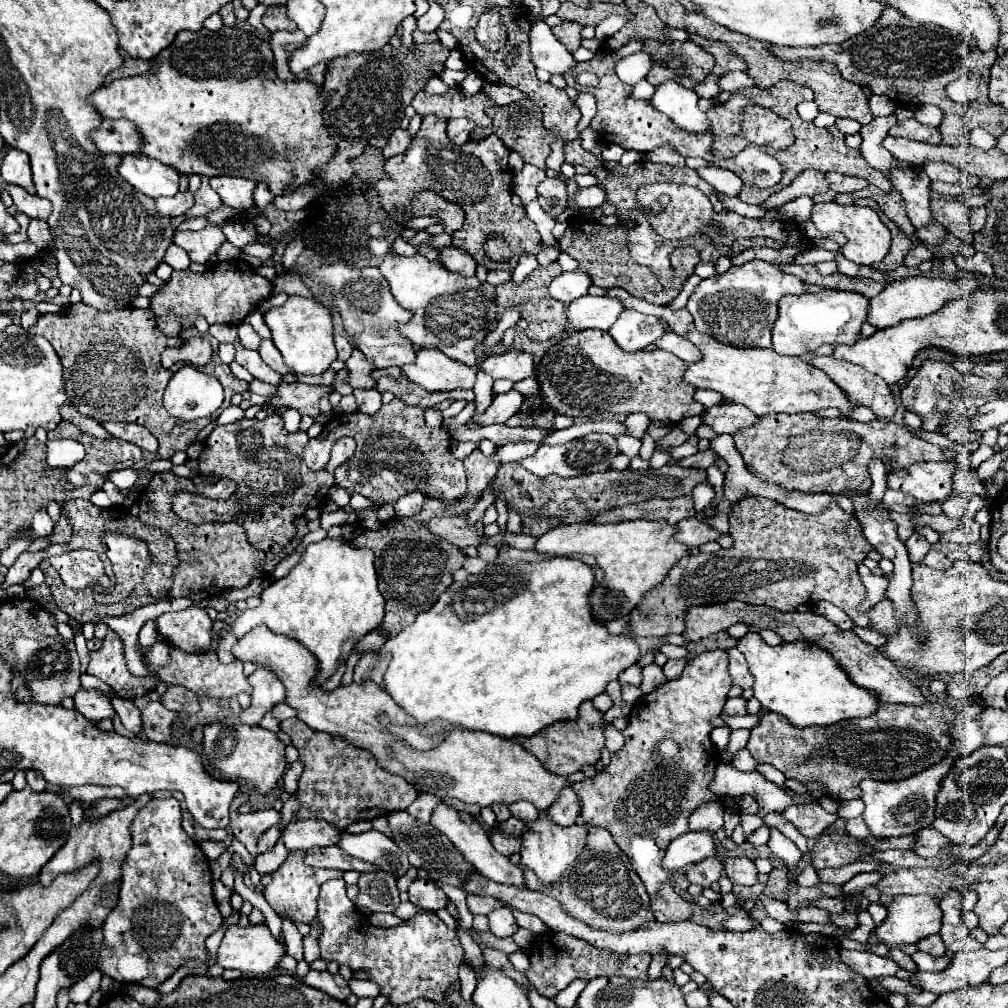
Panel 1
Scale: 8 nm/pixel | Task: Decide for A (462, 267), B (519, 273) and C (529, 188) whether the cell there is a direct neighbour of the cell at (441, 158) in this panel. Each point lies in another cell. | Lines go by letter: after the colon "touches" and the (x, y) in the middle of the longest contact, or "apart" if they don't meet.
A: touches (467, 253)
B: touches (527, 253)
C: touches (511, 183)

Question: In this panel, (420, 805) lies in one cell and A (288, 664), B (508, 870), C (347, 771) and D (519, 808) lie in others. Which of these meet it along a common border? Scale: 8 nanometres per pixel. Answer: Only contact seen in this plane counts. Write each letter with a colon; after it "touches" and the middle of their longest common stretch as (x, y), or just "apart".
A: touches (432, 794)
B: touches (433, 811)
C: touches (412, 803)
D: apart

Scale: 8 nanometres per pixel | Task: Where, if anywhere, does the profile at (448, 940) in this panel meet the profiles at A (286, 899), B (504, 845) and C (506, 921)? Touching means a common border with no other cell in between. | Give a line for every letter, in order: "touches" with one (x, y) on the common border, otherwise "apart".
A: touches (319, 892)
B: apart
C: apart

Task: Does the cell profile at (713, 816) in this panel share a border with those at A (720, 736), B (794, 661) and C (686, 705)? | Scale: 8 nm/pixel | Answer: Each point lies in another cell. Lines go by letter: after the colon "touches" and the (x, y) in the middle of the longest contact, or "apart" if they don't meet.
A: apart
B: apart
C: touches (698, 806)

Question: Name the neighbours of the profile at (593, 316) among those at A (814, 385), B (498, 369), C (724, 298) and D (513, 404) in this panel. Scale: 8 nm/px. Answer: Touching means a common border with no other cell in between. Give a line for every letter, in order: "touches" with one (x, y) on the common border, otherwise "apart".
A: touches (617, 298)
B: apart
C: apart
D: apart

